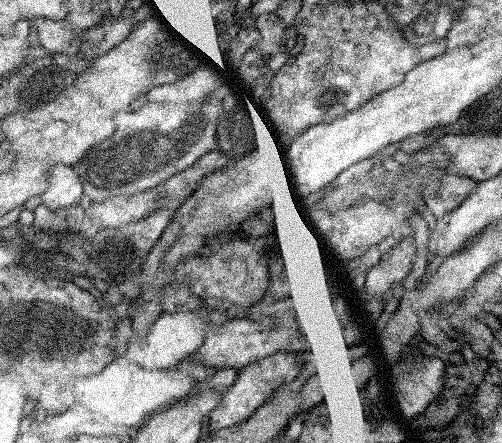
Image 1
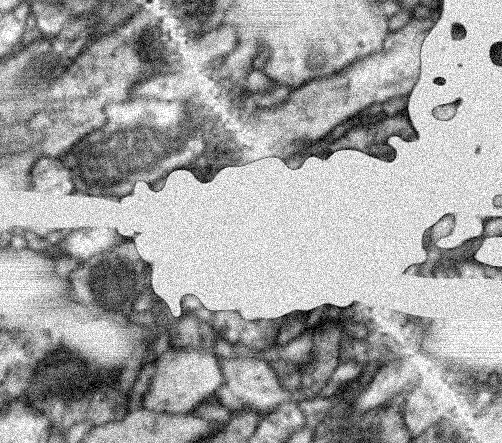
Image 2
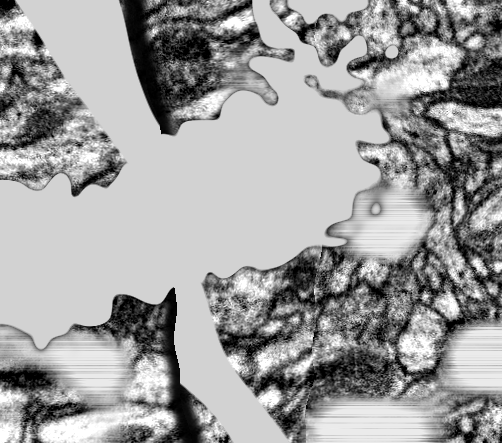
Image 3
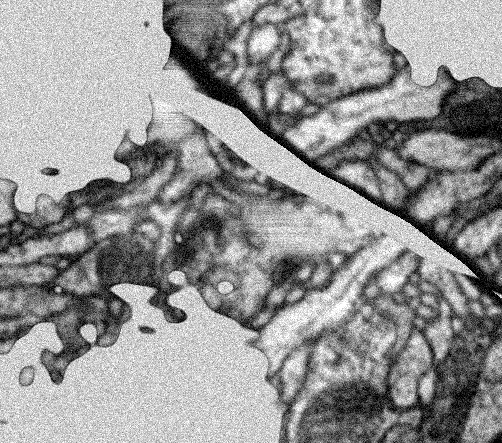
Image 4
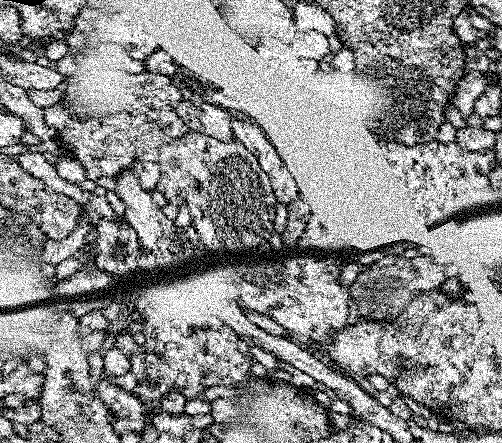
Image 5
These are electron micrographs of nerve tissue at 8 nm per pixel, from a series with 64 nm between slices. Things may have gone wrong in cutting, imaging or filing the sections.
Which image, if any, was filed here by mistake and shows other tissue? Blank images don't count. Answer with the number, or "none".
5

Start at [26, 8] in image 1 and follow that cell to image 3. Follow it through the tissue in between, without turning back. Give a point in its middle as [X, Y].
[9, 37]

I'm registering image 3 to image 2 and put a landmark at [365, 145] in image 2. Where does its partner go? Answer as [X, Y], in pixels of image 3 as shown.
[405, 138]

